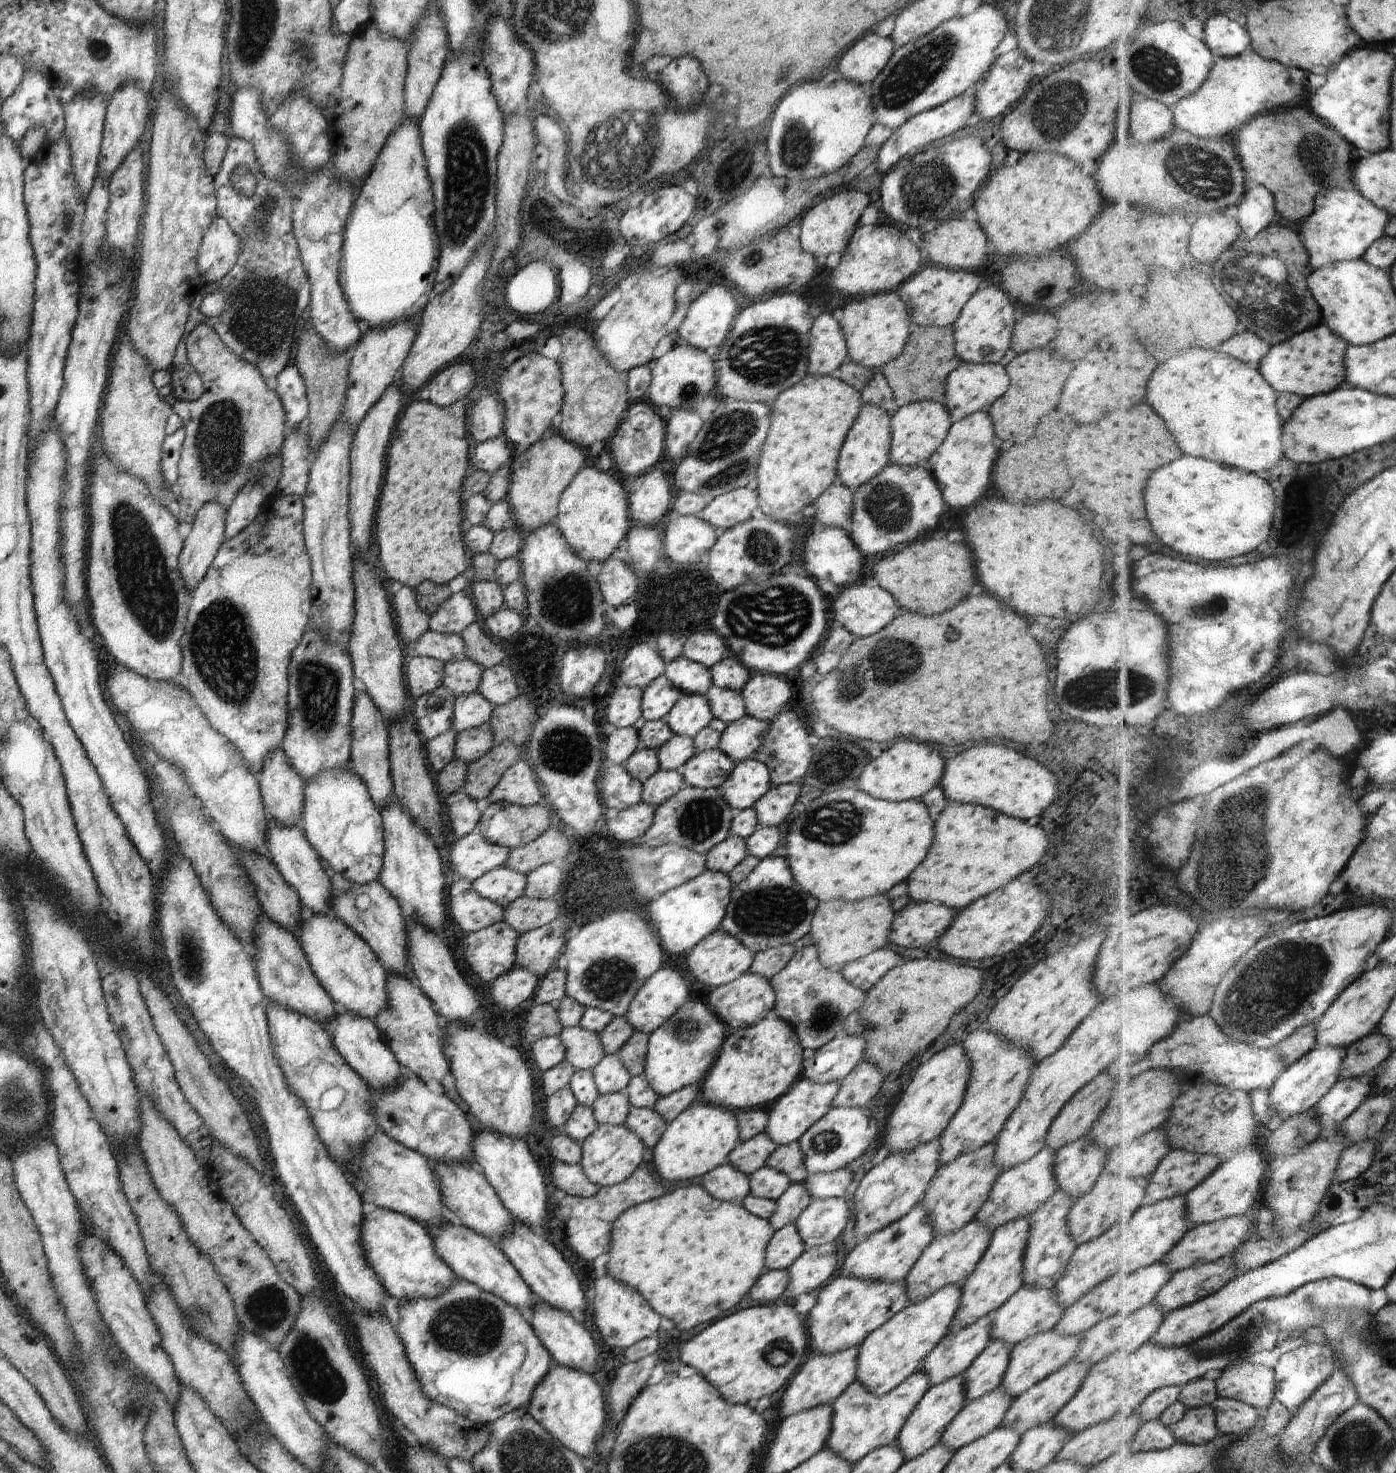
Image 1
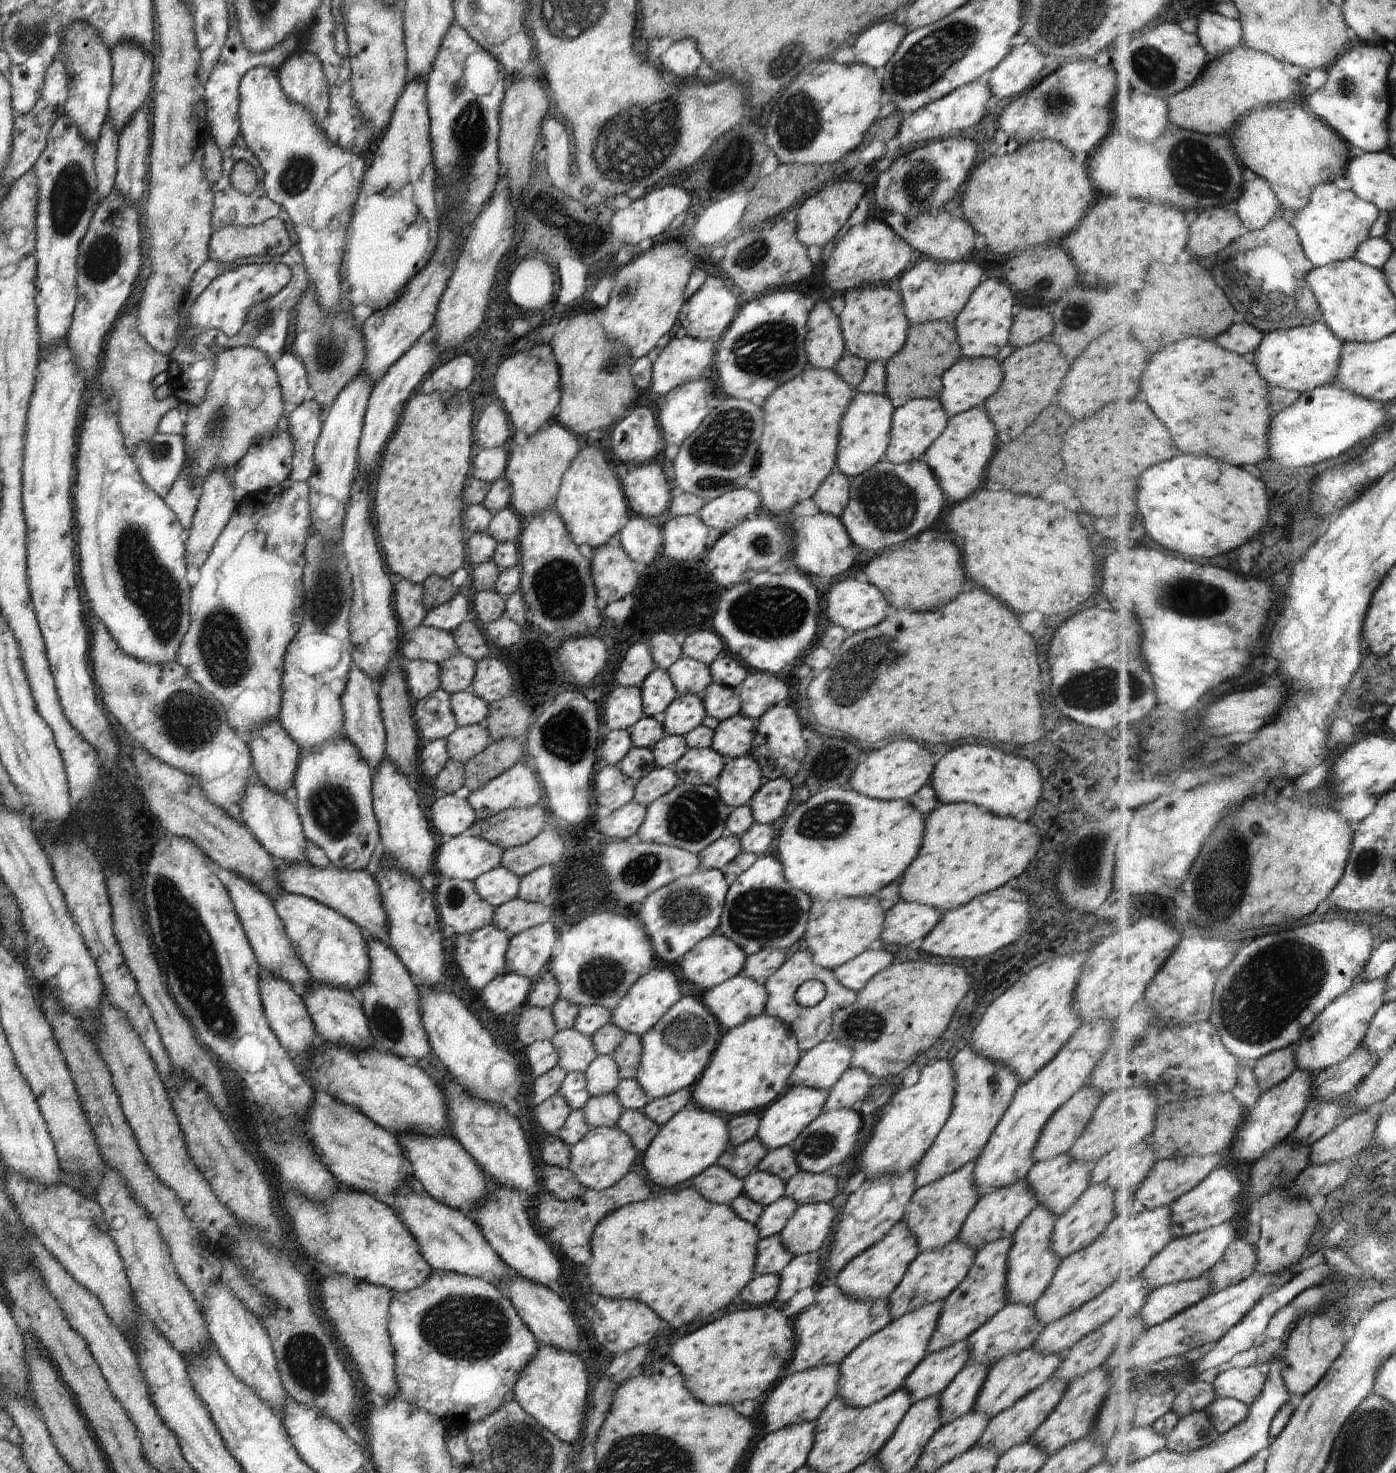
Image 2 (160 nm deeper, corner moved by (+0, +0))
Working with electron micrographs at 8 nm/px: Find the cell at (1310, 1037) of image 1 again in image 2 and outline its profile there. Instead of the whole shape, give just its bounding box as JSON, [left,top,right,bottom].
[1253,1044,1299,1094]

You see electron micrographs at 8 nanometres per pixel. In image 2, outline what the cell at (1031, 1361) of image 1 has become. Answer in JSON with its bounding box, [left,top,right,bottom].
[973,1348,1061,1419]

